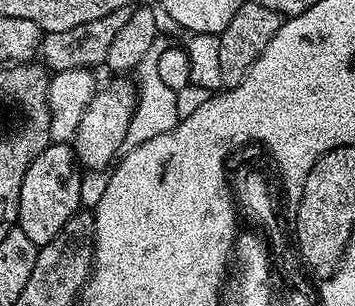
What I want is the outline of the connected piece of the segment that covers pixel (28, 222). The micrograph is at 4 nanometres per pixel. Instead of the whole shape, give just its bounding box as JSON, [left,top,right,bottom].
[16,143,81,247]

